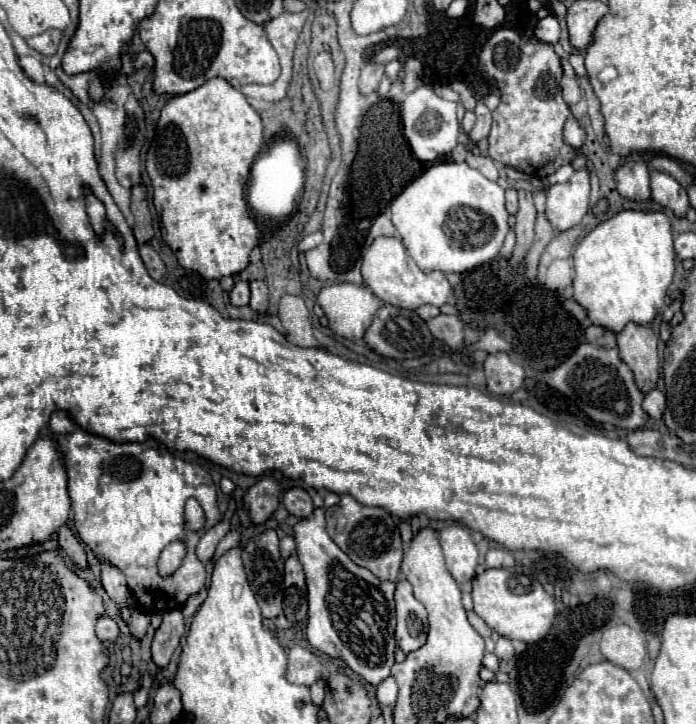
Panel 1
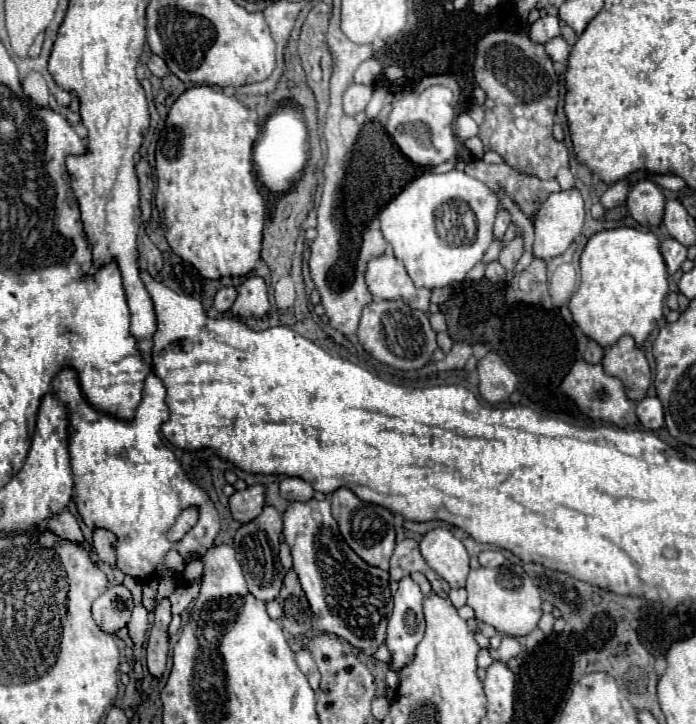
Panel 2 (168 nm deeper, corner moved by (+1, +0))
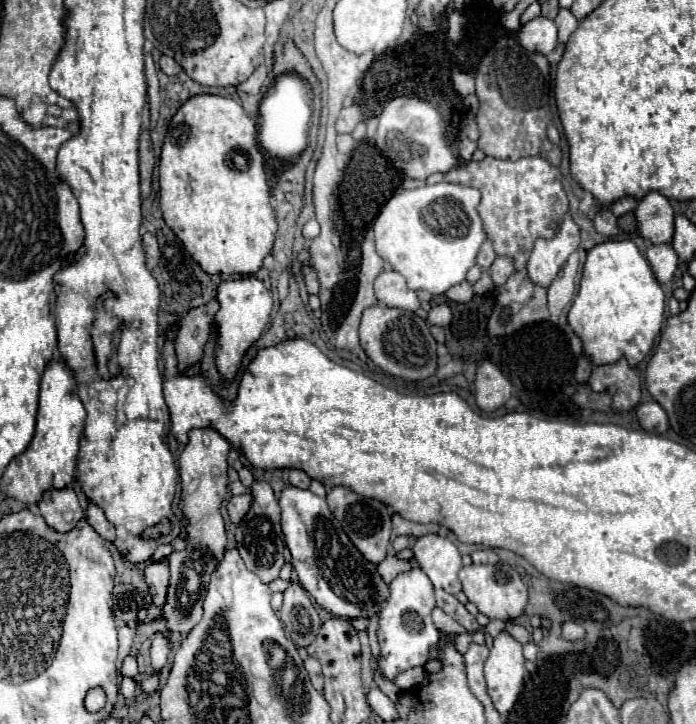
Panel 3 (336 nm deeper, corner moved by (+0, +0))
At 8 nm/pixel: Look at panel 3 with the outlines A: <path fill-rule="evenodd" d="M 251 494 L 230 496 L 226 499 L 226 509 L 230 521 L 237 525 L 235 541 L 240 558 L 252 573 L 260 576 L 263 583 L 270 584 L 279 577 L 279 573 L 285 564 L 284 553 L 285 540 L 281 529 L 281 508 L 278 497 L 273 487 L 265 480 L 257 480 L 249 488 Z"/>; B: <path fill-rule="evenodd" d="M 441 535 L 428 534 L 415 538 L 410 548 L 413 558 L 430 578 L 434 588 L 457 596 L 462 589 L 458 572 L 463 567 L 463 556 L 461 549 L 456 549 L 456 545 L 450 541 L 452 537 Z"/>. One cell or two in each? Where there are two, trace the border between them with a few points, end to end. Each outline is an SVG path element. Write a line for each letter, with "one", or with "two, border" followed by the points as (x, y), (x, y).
A: two, border (251, 494), (251, 504), (236, 524)
B: one

